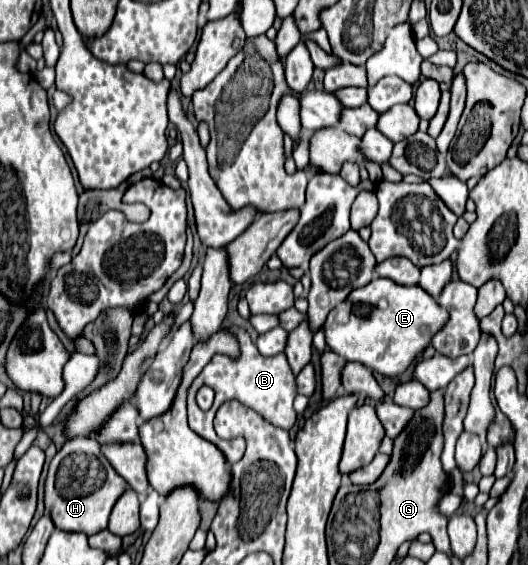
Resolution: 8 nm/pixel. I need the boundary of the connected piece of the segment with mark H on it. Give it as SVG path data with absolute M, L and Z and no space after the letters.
M78 435L66 441L52 459L46 477L44 503L58 529L94 535L108 527L108 515L126 489L128 483L114 473L110 463L102 457L100 445L94 443L94 439Z

